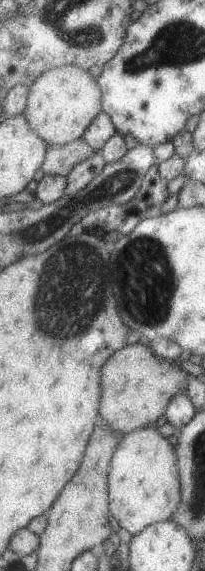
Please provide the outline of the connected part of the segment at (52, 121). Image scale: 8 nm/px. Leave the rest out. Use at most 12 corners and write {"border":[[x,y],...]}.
{"border":[[89,70],[43,72],[24,115],[48,146],[82,138],[102,111]]}

